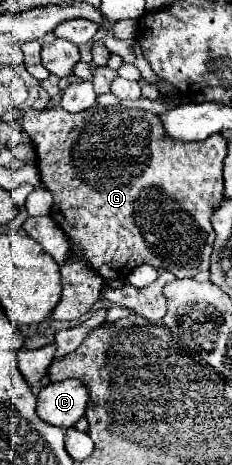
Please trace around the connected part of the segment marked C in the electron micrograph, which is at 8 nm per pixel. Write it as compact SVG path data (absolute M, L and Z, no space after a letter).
M81 380L53 382L37 396L37 414L43 422L59 428L73 426L85 414L89 392Z

